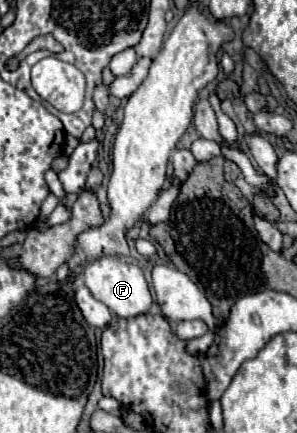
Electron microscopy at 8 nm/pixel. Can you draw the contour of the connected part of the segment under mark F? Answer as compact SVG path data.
M99 257L93 263L89 263L83 269L83 279L91 295L109 307L109 311L117 317L135 317L141 313L147 313L151 307L151 293L147 287L147 281L143 277L143 271L137 265L125 263L119 257Z

